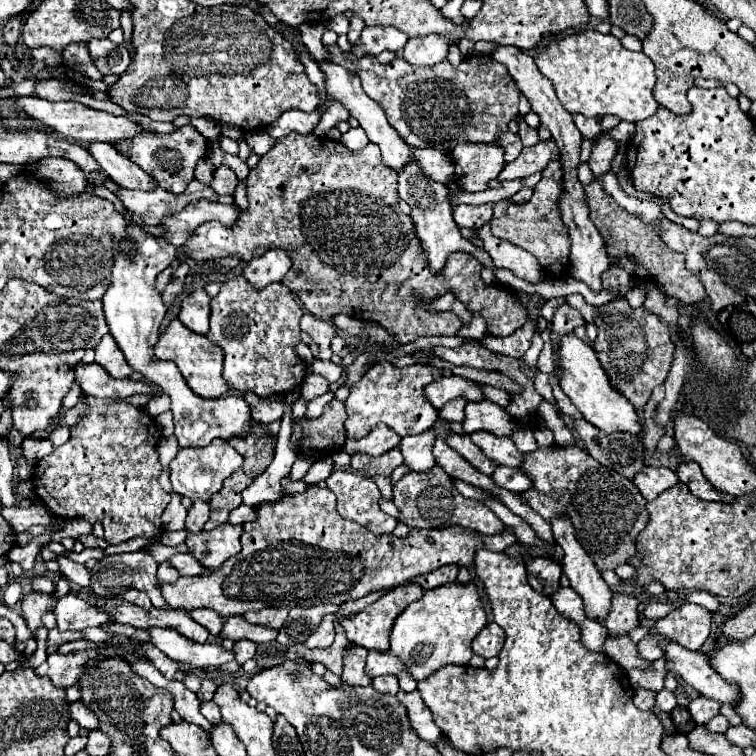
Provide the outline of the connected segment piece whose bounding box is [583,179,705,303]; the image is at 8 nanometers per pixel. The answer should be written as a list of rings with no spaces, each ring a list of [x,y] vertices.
[[[595,179],[589,185],[583,185],[583,189],[585,189],[585,203],[589,207],[589,217],[597,227],[597,231],[601,233],[603,241],[607,243],[605,249],[611,265],[625,269],[629,275],[633,275],[633,267],[635,267],[637,279],[657,281],[661,287],[665,287],[665,295],[677,297],[681,303],[695,303],[705,297],[703,283],[691,271],[687,271],[685,257],[669,249],[661,241],[659,233],[651,229],[651,225],[641,221],[641,217],[633,217],[633,213],[627,213],[623,207],[615,205],[615,201],[611,201],[611,197],[603,193],[603,183],[599,179]]]

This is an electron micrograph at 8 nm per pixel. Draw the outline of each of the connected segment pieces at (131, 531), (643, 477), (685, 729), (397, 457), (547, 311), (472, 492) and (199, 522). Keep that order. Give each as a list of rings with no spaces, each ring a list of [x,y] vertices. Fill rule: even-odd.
[[[87,397],[85,401],[89,411],[73,425],[71,439],[35,463],[35,493],[57,517],[85,519],[91,525],[103,523],[109,545],[133,537],[161,537],[161,515],[171,497],[159,485],[161,463],[155,447],[161,433],[155,427],[155,421],[145,409],[125,401],[107,403],[105,399]]]
[[[643,467],[643,471],[635,475],[633,483],[647,501],[653,501],[661,495],[661,491],[677,485],[679,477],[675,471],[665,467]]]
[[[675,707],[671,711],[671,719],[673,719],[673,725],[675,725],[675,731],[677,733],[689,733],[691,727],[695,727],[695,721],[691,721],[691,715],[687,713],[685,707]]]
[[[399,447],[383,453],[381,457],[367,457],[367,455],[351,457],[351,467],[355,471],[361,471],[363,475],[369,475],[369,477],[375,477],[375,475],[389,477],[393,473],[393,469],[399,467],[401,463],[403,463],[403,457],[399,453]]]
[[[564,297],[551,298],[549,300],[546,300],[541,309],[541,315],[545,317],[548,322],[551,322],[555,310],[563,303],[565,303]]]
[[[451,479],[453,483],[455,483],[455,487],[465,495],[465,497],[471,497],[471,499],[477,499],[479,501],[479,495],[481,495],[481,491],[477,489],[477,487],[473,487],[473,485],[467,485],[465,481],[459,481],[459,479]]]
[[[193,503],[189,513],[187,513],[187,521],[185,521],[185,529],[191,533],[199,533],[203,529],[203,525],[209,519],[209,505],[207,503]]]

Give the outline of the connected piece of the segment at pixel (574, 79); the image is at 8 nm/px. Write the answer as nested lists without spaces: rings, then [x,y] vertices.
[[[585,29],[577,35],[565,37],[561,41],[553,41],[549,43],[549,47],[535,57],[535,63],[539,67],[539,71],[553,83],[557,97],[561,101],[561,105],[569,111],[569,113],[581,113],[585,117],[603,117],[603,115],[617,115],[625,121],[637,123],[641,119],[651,117],[659,103],[653,97],[653,85],[655,85],[655,65],[649,57],[645,57],[643,53],[633,53],[623,49],[621,41],[613,35],[603,35],[595,29]]]

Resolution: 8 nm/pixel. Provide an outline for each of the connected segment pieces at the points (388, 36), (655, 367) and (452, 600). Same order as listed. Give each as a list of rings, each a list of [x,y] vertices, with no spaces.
[[[365,27],[359,37],[359,47],[353,47],[353,55],[355,57],[361,57],[365,53],[379,55],[385,49],[399,53],[405,47],[405,43],[407,43],[407,37],[403,35],[403,31],[395,27],[385,27],[385,29]]]
[[[625,299],[611,301],[609,305],[601,305],[595,325],[599,329],[599,337],[595,341],[597,359],[601,361],[611,385],[619,391],[637,413],[643,411],[655,387],[663,385],[667,373],[671,369],[675,345],[671,341],[671,331],[661,319],[647,309],[631,309]]]
[[[449,583],[445,587],[425,591],[419,601],[403,609],[403,613],[395,619],[389,637],[389,653],[399,657],[411,673],[413,665],[419,665],[419,673],[415,671],[415,679],[421,681],[443,665],[467,665],[473,657],[471,641],[485,625],[487,617],[475,585]]]

